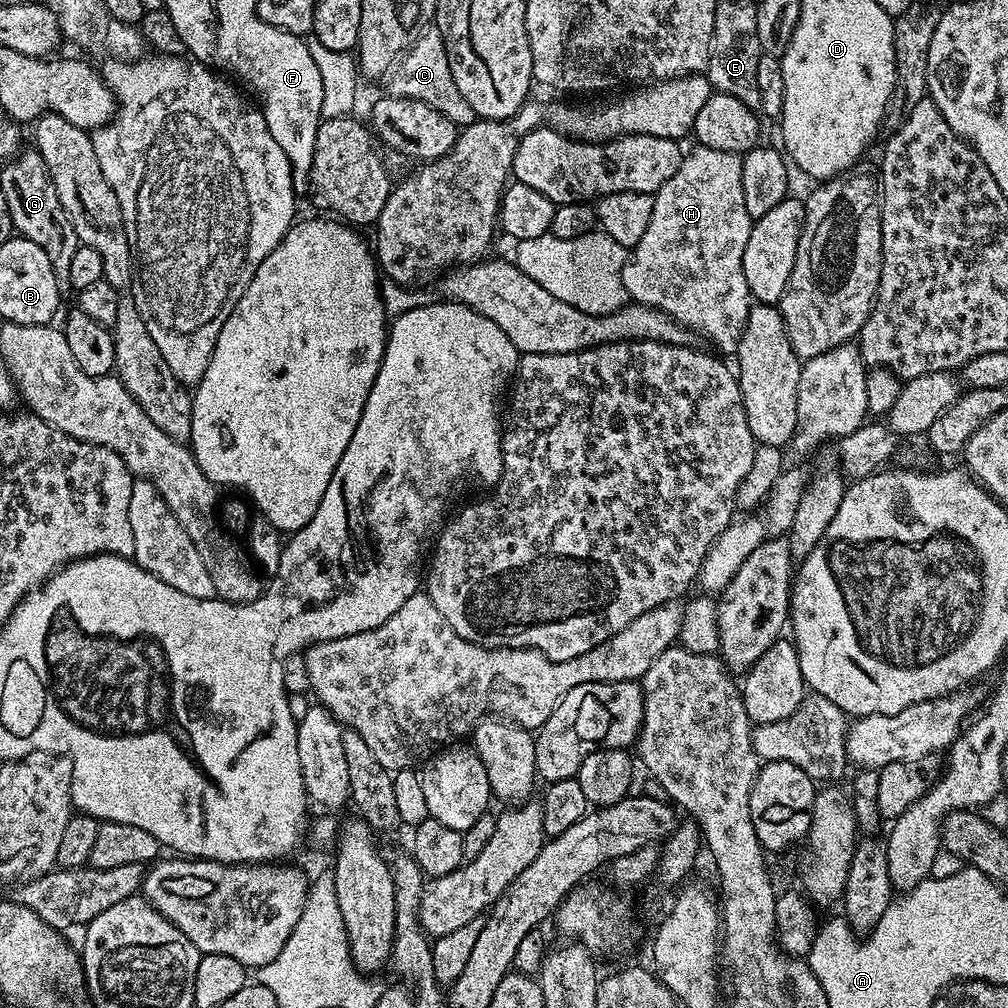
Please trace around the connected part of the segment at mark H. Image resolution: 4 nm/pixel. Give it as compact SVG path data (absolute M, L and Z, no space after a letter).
M699 146L693 149L685 155L682 166L678 166L678 174L674 174L674 178L670 178L670 182L654 194L654 214L650 214L650 226L646 226L642 238L638 238L631 248L622 270L622 282L635 303L662 310L697 337L713 340L717 353L732 354L740 345L750 307L742 254L746 254L752 219L750 214L746 214L742 195L742 159L737 153L726 150Z

